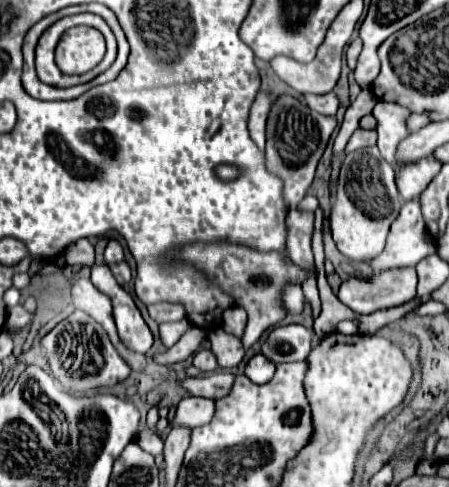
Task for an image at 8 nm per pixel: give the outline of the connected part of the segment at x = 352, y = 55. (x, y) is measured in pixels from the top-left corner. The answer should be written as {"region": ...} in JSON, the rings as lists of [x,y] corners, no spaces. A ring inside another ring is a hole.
{"region":[[[359,38],[351,40],[351,44],[349,44],[348,47],[349,51],[346,53],[347,64],[353,71],[357,64],[359,52],[361,52],[361,40],[359,40]]]}

